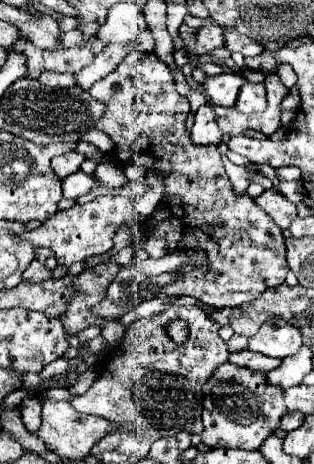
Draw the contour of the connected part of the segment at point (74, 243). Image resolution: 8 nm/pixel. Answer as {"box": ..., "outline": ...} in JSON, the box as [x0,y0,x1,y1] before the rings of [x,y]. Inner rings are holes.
{"box":[18,195,136,267],"outline":[[[100,195],[92,203],[74,205],[66,211],[56,211],[46,223],[42,223],[34,231],[26,231],[18,235],[20,241],[30,241],[34,247],[48,247],[54,251],[60,265],[70,267],[76,261],[84,261],[92,255],[100,255],[112,249],[112,235],[120,225],[132,221],[136,217],[134,203],[120,195]]]}

